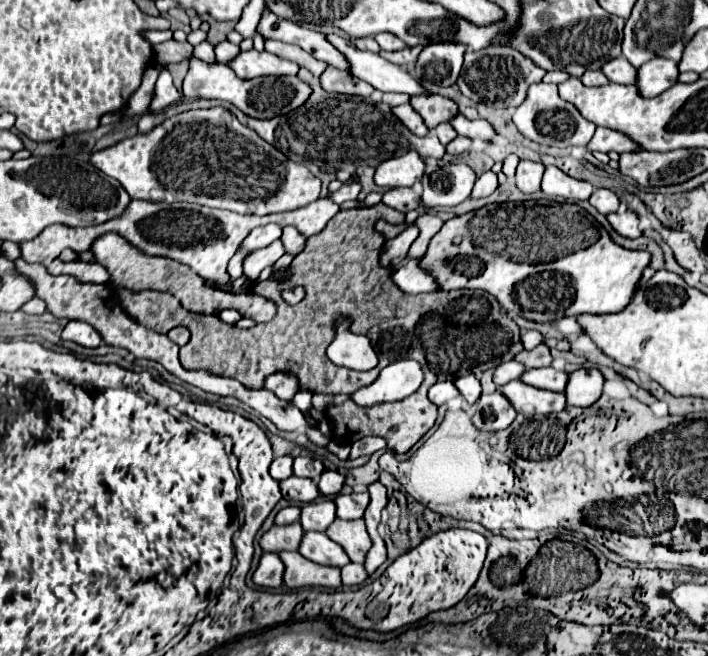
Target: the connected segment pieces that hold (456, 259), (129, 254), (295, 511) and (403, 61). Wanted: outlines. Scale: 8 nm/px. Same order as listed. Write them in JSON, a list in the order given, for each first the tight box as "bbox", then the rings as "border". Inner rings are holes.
[{"bbox":[420,201,650,321],"border":[[[524,201],[492,203],[474,213],[448,219],[430,239],[420,267],[428,271],[442,291],[482,289],[498,299],[504,311],[530,321],[554,321],[564,315],[602,315],[618,313],[628,305],[642,271],[648,267],[650,253],[630,251],[616,245],[610,235],[576,203]]]},{"bbox":[92,233,276,323],"border":[[[104,233],[102,237],[98,237],[92,243],[92,249],[96,263],[104,265],[110,275],[112,281],[110,285],[114,287],[126,287],[132,291],[144,291],[144,289],[156,289],[156,291],[166,291],[172,293],[184,309],[194,311],[194,313],[218,313],[220,309],[236,309],[240,311],[240,315],[254,319],[256,323],[266,323],[276,315],[276,305],[256,293],[224,293],[224,291],[216,291],[214,287],[208,287],[204,283],[204,279],[200,275],[196,275],[192,269],[188,269],[186,265],[168,259],[168,257],[152,257],[142,253],[138,247],[130,245],[124,237],[120,237],[118,233]]]},{"bbox":[276,505,300,525],"border":[[[290,505],[276,515],[276,525],[290,525],[290,523],[296,523],[298,519],[300,519],[300,509],[296,505]]]},{"bbox":[380,45,424,67],"border":[[[416,45],[416,47],[404,47],[402,51],[396,51],[396,53],[388,53],[388,51],[380,51],[380,55],[392,63],[398,63],[398,65],[404,65],[404,67],[410,67],[412,63],[416,63],[420,51],[424,49],[424,45]]]}]

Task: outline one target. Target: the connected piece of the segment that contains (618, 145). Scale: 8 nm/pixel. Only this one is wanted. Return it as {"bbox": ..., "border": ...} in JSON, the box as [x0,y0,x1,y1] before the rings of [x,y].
{"bbox":[586,127,638,153],"border":[[[596,127],[596,133],[586,147],[590,153],[594,153],[594,151],[624,153],[624,151],[638,149],[638,145],[632,145],[632,141],[628,141],[628,137],[624,137],[622,133],[612,133],[610,129],[600,129],[600,127]]]}

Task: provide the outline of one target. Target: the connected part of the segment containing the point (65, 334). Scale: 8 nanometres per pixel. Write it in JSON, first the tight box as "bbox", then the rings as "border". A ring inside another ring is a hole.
{"bbox":[62,321,102,349],"border":[[[70,321],[66,325],[66,329],[62,331],[62,339],[64,341],[74,341],[74,343],[78,343],[82,347],[88,347],[88,349],[96,349],[102,343],[100,333],[84,321]]]}

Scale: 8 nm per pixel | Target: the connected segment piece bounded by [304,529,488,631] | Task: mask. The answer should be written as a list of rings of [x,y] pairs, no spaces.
[[[448,529],[440,531],[428,539],[424,539],[418,547],[410,549],[408,553],[400,555],[380,579],[374,583],[360,587],[358,591],[338,591],[338,593],[322,593],[322,591],[308,591],[308,609],[304,613],[312,613],[314,617],[344,617],[350,625],[358,629],[374,629],[374,631],[394,631],[398,627],[404,627],[408,623],[414,623],[418,619],[424,619],[432,611],[450,609],[454,607],[476,583],[482,563],[486,559],[488,541],[484,535],[466,531],[466,529]]]

